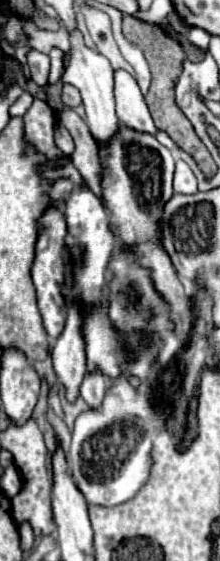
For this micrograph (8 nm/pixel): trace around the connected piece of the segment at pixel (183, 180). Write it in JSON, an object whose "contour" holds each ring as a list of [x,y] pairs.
{"contour":[[[176,160],[172,188],[174,188],[174,192],[180,192],[180,194],[196,194],[198,192],[196,178],[194,178],[190,166],[186,162],[182,162],[182,160]]]}

